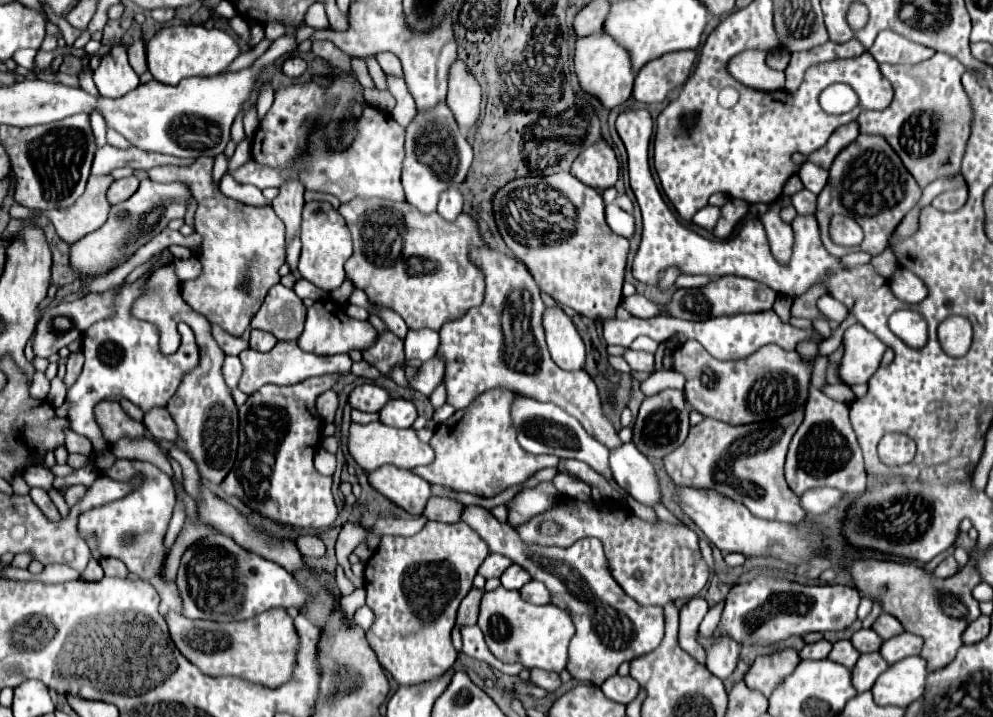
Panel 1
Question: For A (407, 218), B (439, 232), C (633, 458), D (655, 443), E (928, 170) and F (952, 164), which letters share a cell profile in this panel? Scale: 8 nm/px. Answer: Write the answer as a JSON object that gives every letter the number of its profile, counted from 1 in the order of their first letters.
{"A":1,"B":1,"C":2,"D":3,"E":4,"F":4}

